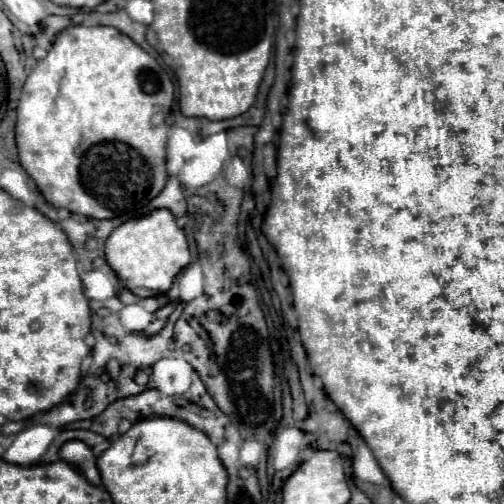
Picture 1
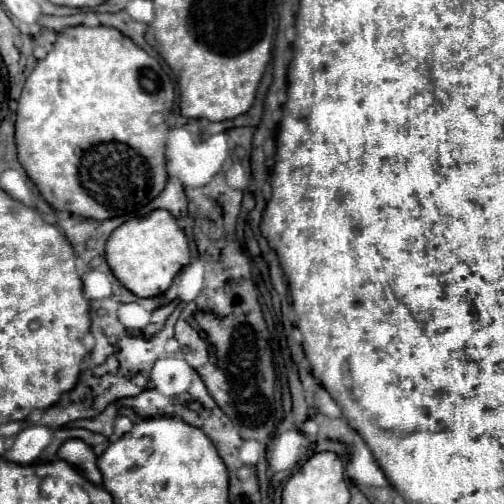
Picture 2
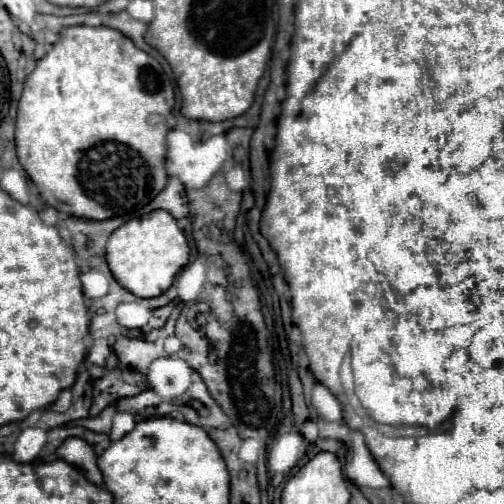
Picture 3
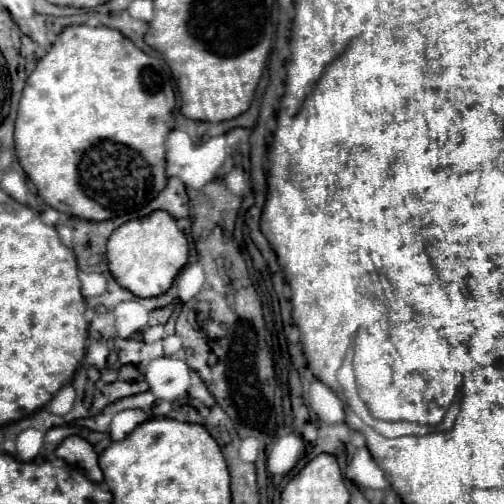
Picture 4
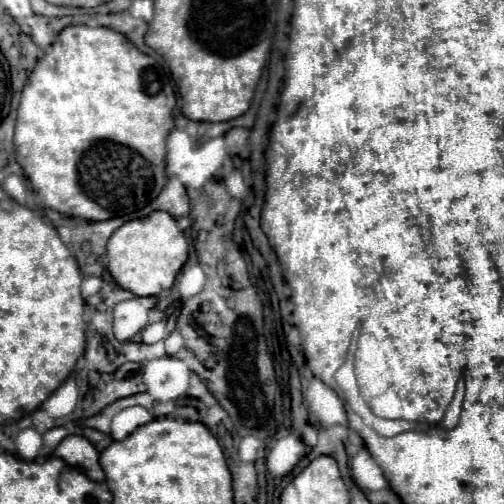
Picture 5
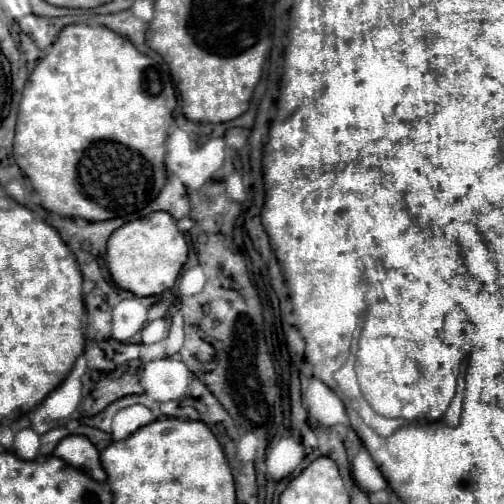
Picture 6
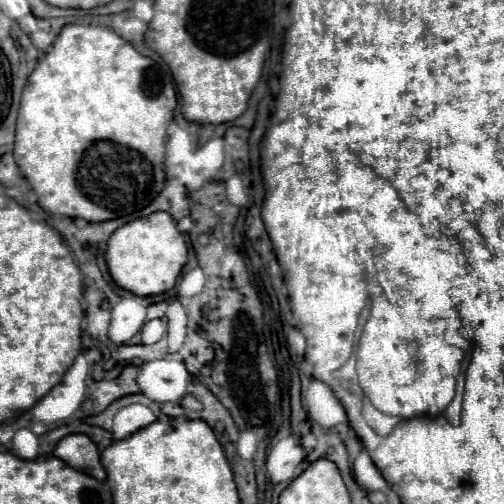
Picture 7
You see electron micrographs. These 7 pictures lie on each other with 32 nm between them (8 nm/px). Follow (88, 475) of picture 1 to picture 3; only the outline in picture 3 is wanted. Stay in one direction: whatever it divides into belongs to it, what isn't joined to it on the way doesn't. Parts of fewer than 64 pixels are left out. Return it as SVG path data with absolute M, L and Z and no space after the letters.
M82 438L64 440L64 444L56 450L56 456L72 464L74 468L80 468L80 472L84 472L84 476L88 476L92 484L102 484L102 472L96 466L96 454L92 446Z

